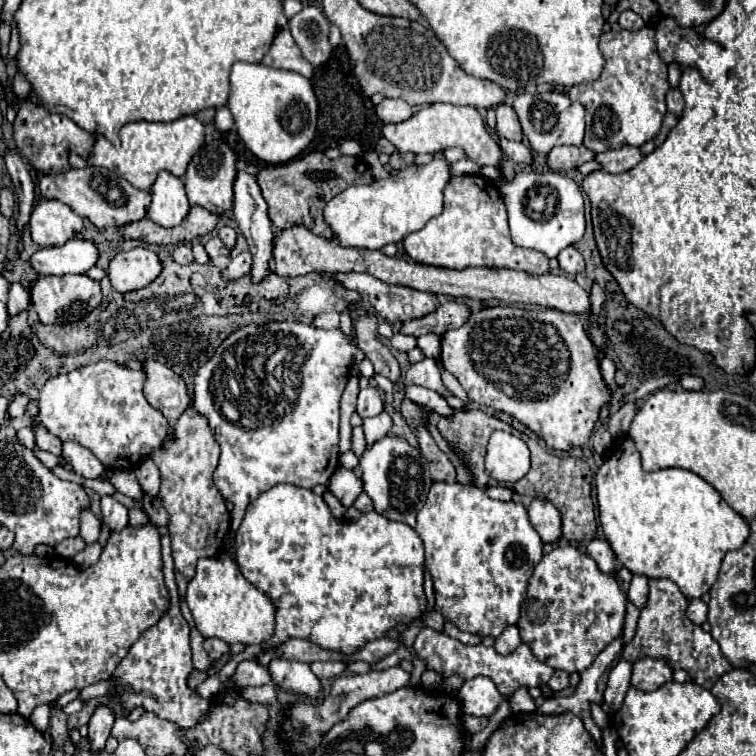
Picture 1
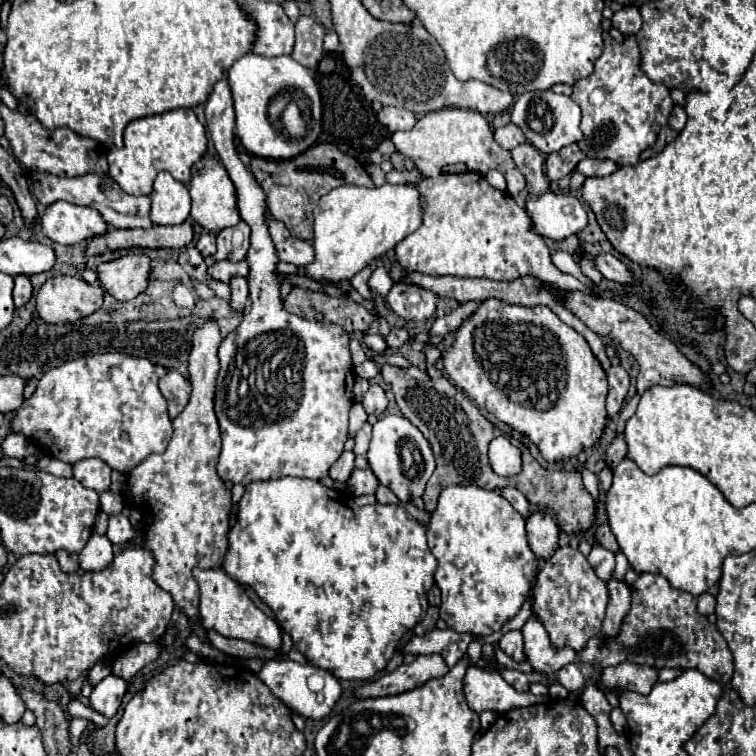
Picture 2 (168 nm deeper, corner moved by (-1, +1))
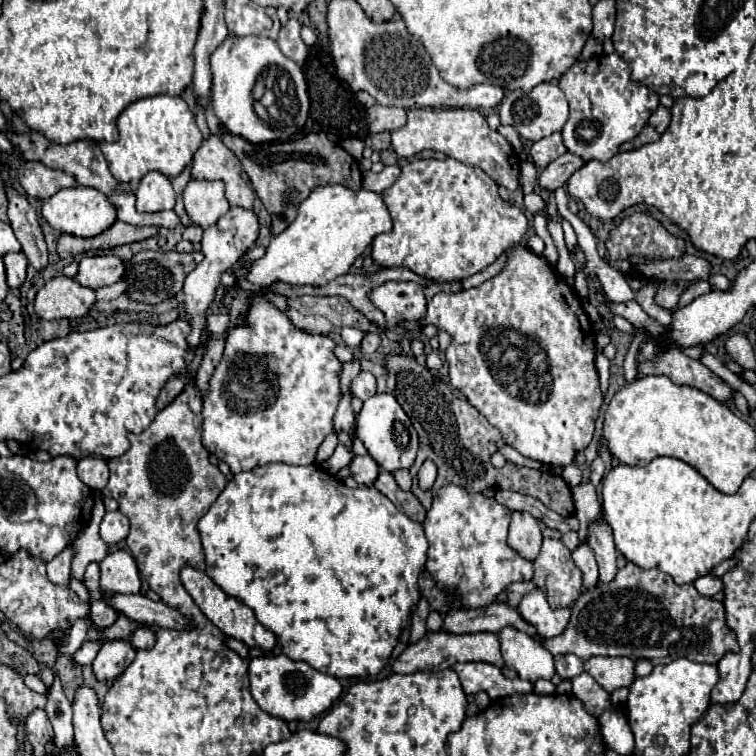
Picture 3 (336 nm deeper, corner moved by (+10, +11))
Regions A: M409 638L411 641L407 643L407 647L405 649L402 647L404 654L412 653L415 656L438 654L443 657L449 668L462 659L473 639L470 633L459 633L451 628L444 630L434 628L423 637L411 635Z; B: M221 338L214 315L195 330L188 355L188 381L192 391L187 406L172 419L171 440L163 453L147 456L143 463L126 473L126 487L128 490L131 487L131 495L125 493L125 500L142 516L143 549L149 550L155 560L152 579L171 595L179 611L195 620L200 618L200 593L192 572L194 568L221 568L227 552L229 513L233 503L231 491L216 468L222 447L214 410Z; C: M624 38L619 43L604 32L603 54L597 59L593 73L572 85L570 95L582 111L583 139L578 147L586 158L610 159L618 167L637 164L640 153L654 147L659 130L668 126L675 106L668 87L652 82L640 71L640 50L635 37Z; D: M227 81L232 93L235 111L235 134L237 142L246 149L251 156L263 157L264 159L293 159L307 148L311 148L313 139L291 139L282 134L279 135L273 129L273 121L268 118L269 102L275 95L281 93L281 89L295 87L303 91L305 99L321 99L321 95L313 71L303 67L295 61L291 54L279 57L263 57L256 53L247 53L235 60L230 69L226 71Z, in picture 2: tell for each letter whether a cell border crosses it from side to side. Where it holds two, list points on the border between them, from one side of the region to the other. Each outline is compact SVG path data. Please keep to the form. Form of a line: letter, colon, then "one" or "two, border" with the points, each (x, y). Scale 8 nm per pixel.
A: one
B: one
C: one
D: one

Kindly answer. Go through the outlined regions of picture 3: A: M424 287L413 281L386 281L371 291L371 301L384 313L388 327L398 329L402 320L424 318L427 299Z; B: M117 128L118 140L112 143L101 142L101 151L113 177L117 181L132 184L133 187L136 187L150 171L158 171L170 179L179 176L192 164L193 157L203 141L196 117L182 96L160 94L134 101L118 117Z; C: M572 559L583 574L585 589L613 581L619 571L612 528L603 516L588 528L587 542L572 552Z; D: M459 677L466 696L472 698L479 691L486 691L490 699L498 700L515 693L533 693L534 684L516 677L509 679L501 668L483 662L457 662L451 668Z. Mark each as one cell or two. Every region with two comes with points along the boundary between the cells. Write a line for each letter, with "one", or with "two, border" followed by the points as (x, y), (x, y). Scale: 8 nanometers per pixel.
A: one
B: one
C: two, border (587, 542), (594, 553), (598, 567), (597, 580), (599, 583)
D: one

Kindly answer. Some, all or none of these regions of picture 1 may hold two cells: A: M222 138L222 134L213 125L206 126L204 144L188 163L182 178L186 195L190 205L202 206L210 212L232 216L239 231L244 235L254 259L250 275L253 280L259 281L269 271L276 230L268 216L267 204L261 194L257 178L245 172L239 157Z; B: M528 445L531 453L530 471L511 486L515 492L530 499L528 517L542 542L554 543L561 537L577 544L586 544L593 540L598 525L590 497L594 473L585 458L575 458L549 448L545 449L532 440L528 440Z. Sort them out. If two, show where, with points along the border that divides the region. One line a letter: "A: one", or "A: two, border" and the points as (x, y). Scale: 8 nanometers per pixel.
A: two, border (240, 164), (233, 181), (233, 202), (230, 213)
B: two, border (529, 498), (543, 496), (559, 511), (562, 536)

